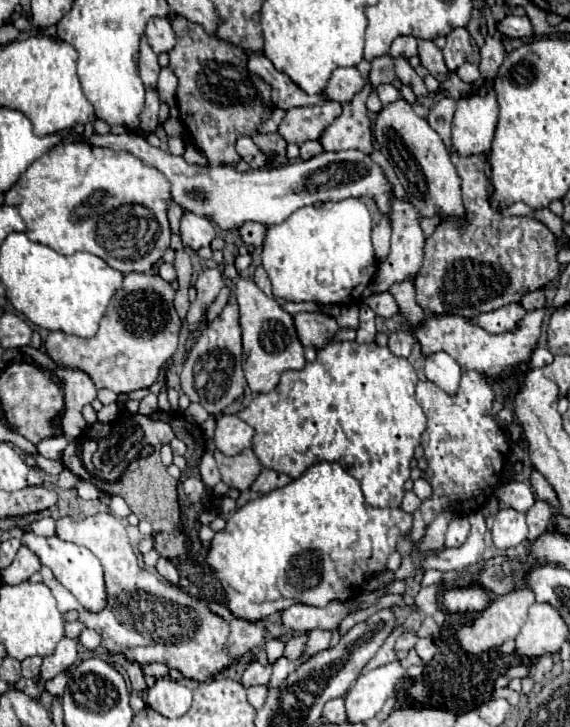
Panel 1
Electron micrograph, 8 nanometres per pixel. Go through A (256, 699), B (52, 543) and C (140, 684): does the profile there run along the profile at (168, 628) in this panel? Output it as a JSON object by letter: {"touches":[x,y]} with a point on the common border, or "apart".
{"A":"apart","B":{"touches":[75,596]},"C":{"touches":[126,657]}}

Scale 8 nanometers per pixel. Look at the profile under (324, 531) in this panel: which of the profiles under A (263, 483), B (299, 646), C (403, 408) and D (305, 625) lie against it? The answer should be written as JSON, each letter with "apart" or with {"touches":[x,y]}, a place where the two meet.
{"A":{"touches":[275,489]},"B":"apart","C":{"touches":[349,475]},"D":{"touches":[324,605]}}

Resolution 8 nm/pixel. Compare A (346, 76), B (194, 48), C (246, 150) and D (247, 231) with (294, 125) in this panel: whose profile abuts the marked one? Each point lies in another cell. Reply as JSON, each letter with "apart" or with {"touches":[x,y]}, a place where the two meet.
{"A":{"touches":[335,101]},"B":{"touches":[281,137]},"C":"apart","D":"apart"}

